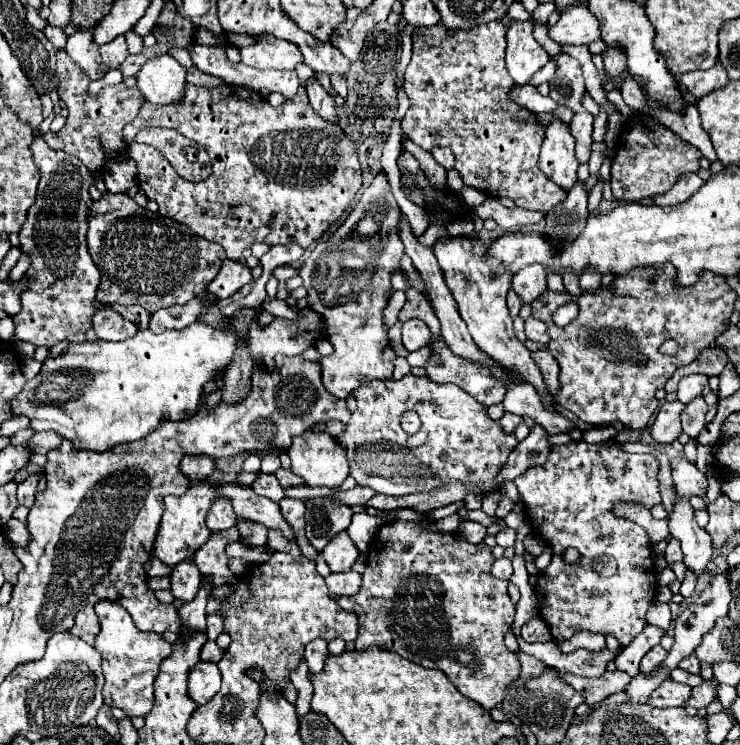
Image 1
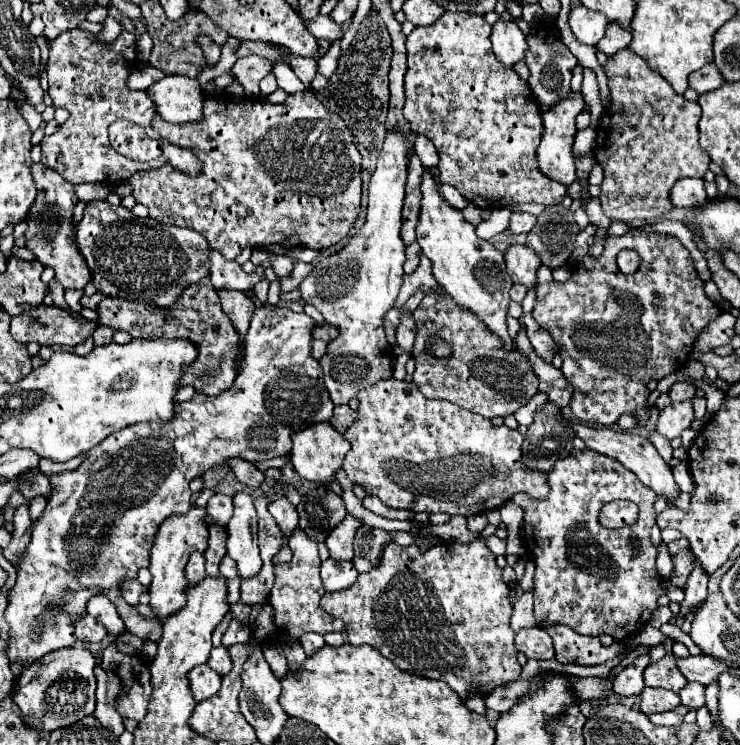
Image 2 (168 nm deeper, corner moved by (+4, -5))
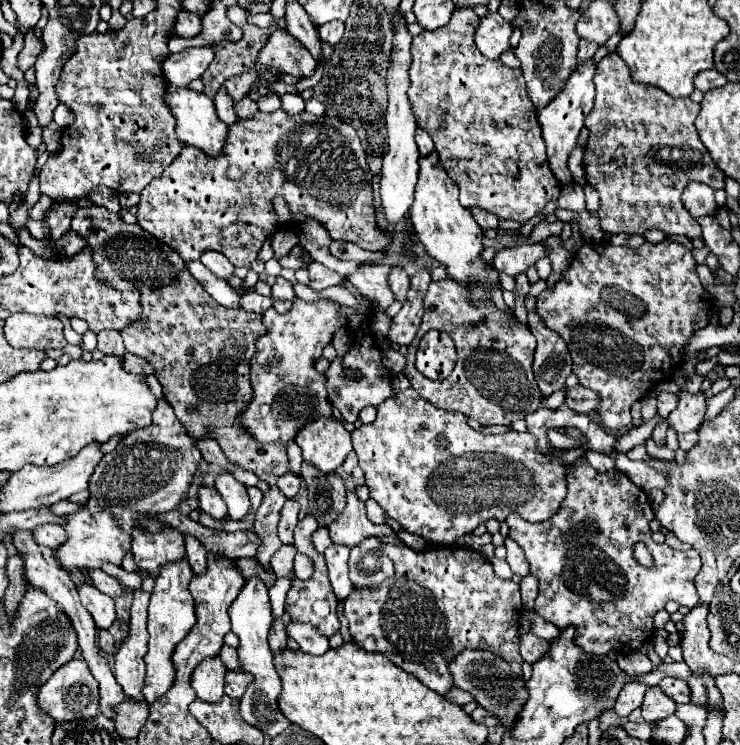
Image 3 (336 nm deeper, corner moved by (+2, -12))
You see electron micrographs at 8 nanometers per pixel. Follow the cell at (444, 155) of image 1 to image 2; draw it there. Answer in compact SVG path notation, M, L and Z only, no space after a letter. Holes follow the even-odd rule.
M418 135L414 147L416 147L416 153L418 153L418 157L420 157L420 161L422 161L424 167L438 167L440 157L438 157L438 151L432 145L432 141L428 141L426 137Z

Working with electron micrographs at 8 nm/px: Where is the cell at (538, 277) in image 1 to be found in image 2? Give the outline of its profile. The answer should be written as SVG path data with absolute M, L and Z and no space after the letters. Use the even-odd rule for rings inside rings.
M512 245L506 251L504 259L506 259L508 275L512 277L514 283L524 285L526 289L534 289L538 285L536 271L540 267L540 257L536 257L532 249L528 249L526 245Z

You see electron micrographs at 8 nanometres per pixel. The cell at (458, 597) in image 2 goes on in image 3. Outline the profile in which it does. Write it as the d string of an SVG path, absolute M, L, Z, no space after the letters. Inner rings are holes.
M384 542L384 554L392 558L396 574L388 578L376 590L354 590L344 602L344 616L350 622L350 634L354 642L368 652L380 652L398 668L416 676L424 686L438 694L446 694L452 688L448 662L454 654L464 648L492 650L494 654L508 660L518 676L522 676L522 656L518 650L520 634L520 586L512 580L502 580L494 574L492 564L478 552L470 548L454 546L436 546L424 552L414 552L406 546L396 546Z

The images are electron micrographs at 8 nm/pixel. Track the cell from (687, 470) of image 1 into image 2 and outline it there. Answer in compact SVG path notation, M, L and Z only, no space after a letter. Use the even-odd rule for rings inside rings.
M654 433L654 435L650 437L650 441L652 441L652 445L658 449L658 453L662 455L664 461L670 461L670 459L672 459L672 447L670 447L670 441L668 441L668 439L664 439L662 435Z

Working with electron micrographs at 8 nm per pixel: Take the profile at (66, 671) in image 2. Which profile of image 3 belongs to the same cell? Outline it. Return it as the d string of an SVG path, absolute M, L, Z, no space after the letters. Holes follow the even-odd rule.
M70 660L70 664L64 664L54 672L54 676L40 688L38 696L40 708L54 716L56 722L62 720L82 720L98 714L98 682L88 670L88 664L84 660Z

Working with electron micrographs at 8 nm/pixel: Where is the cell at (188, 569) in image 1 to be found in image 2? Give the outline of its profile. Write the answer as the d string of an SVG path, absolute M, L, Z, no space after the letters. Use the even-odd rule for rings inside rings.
M192 553L190 559L188 559L188 565L186 565L184 573L186 573L188 585L200 583L206 577L206 573L204 573L204 555L202 553Z

